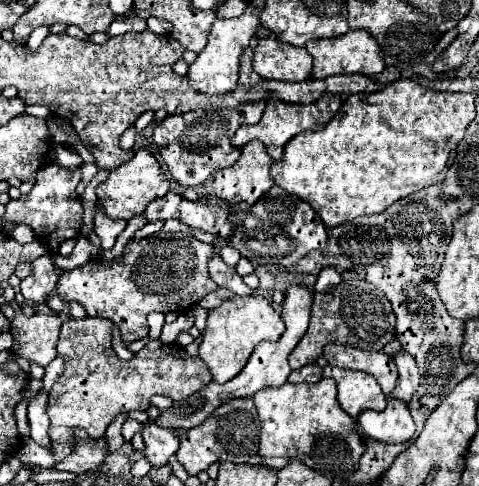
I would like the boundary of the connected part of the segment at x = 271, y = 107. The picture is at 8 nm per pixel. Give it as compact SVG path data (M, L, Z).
M321 96L315 104L283 104L283 100L267 100L267 106L265 106L265 112L263 112L261 120L257 124L243 124L235 132L231 142L237 148L241 148L249 140L259 140L267 146L269 156L273 160L279 160L279 156L283 156L283 146L295 134L299 134L303 130L323 130L327 126L327 122L337 114L337 110L341 106L341 100L343 100L341 96Z

